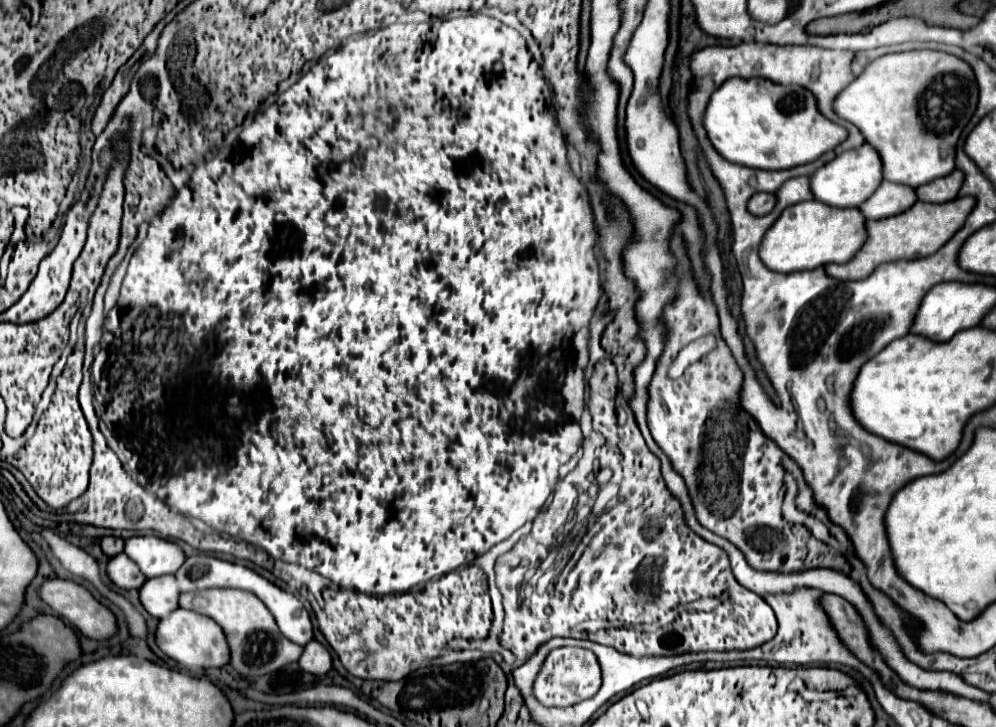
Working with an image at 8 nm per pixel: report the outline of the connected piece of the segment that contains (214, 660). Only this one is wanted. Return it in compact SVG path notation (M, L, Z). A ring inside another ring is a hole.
M176 608L172 614L162 618L156 628L156 646L172 660L188 668L220 668L228 664L228 644L220 626L212 618L196 614L192 610Z

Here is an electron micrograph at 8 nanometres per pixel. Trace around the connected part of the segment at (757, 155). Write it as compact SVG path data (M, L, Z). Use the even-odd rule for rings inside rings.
M762 78L726 80L710 96L702 124L710 144L722 158L756 170L786 170L808 164L824 152L834 150L846 138L842 126L818 112L816 100L808 90L792 84L772 84Z

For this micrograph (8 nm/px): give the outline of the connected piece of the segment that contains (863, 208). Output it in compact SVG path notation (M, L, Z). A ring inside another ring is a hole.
M882 182L878 190L858 206L858 210L864 218L880 220L908 210L914 202L916 194L914 190L908 190L908 186L892 186L892 182Z

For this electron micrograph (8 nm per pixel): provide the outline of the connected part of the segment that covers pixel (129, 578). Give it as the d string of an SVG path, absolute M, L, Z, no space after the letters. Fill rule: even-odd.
M118 554L108 562L108 578L122 590L134 590L140 588L146 582L146 576L138 570L138 566L126 556Z

